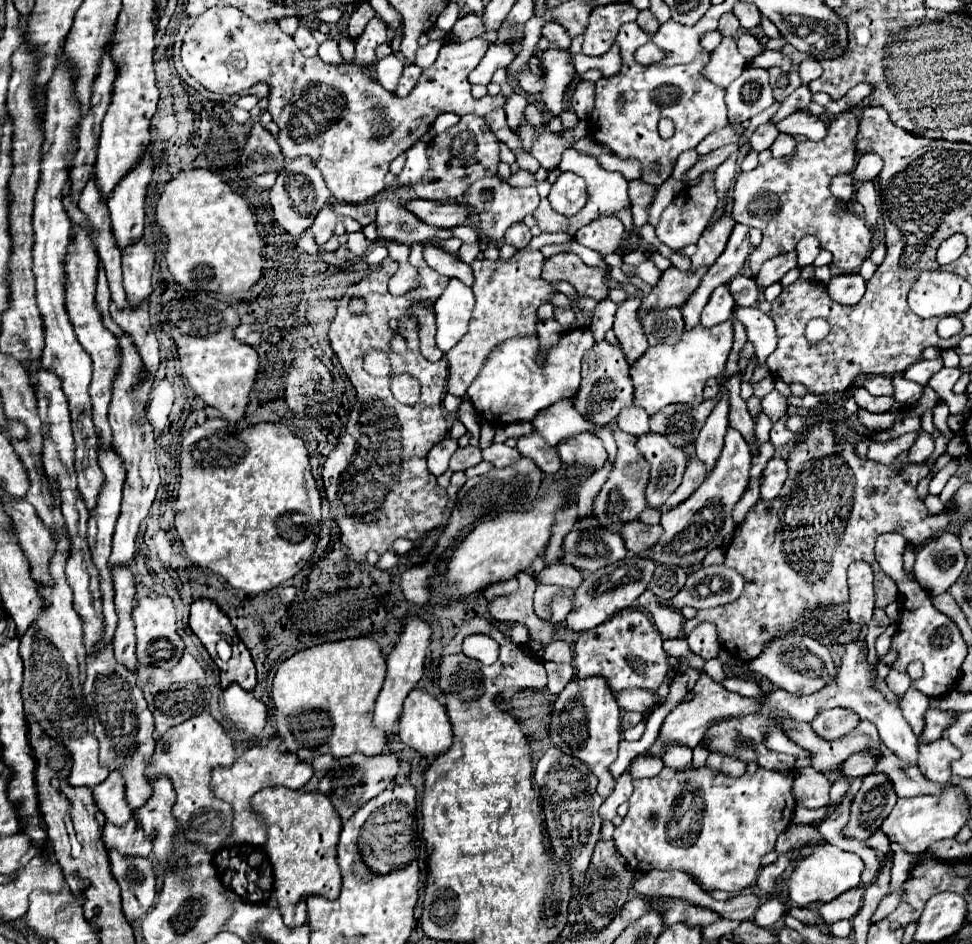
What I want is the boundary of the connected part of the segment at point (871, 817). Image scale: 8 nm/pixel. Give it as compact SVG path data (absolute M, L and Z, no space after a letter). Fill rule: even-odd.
M867 774L851 804L851 818L843 834L865 842L877 832L897 802L891 780L885 774Z

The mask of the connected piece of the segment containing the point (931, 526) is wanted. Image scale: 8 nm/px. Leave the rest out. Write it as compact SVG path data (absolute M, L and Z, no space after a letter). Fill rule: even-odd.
M825 416L819 424L807 430L803 442L799 442L789 460L789 478L783 486L779 498L775 500L759 500L755 508L747 514L747 518L735 528L733 540L725 550L725 564L735 568L745 578L743 594L731 604L699 610L695 618L685 620L685 634L689 634L701 622L713 622L717 626L717 636L723 648L741 662L751 662L757 658L769 640L779 638L787 632L795 632L797 628L811 624L823 610L831 610L835 606L843 606L849 602L847 590L847 566L855 560L869 562L875 570L875 606L885 608L895 602L899 592L891 578L887 578L879 564L875 562L875 540L883 532L897 532L905 536L915 546L921 546L937 532L943 532L949 524L949 516L945 512L931 516L925 504L917 498L915 486L921 478L927 476L925 466L915 466L915 470L899 470L899 462L895 466L883 466L879 462L859 458L855 454L855 446L849 442L833 442L831 418Z

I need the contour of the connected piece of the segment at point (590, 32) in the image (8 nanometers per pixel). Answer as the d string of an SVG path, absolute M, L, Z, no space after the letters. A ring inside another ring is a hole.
M621 2L595 8L591 12L589 26L585 30L583 54L587 54L587 56L605 54L611 48L619 26L625 22L637 20L637 14L639 14L639 10L635 6L621 4Z

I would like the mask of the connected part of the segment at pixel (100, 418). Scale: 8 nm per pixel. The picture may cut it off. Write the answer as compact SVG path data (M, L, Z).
M75 226L73 230L73 244L67 248L65 256L65 272L67 272L67 284L65 284L65 308L71 318L71 324L75 328L77 340L85 348L85 352L93 360L93 382L89 388L91 400L93 400L93 422L99 434L99 442L103 450L109 450L111 446L111 426L107 420L107 410L111 404L111 386L119 374L121 366L121 350L119 350L119 340L103 326L103 316L99 314L97 302L95 302L95 282L97 282L97 254L95 248L87 236L87 232L81 226Z

